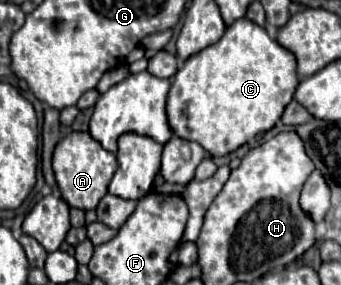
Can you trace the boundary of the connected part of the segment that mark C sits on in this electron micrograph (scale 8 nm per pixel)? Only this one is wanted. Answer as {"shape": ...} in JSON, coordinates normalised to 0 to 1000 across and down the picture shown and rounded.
{"shape":[[[707,63],[666,91],[636,154],[560,196],[507,267],[490,337],[501,463],[589,505],[625,554],[666,547],[812,435],[836,372],[859,351],[871,295],[865,196],[795,140],[777,98]]]}

